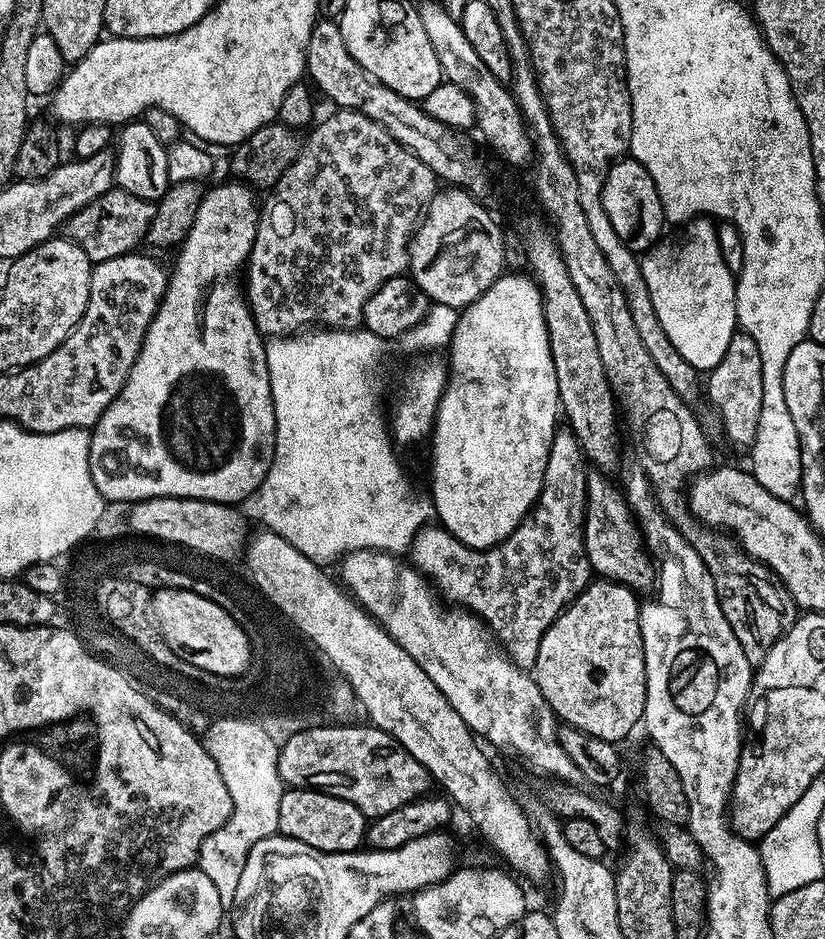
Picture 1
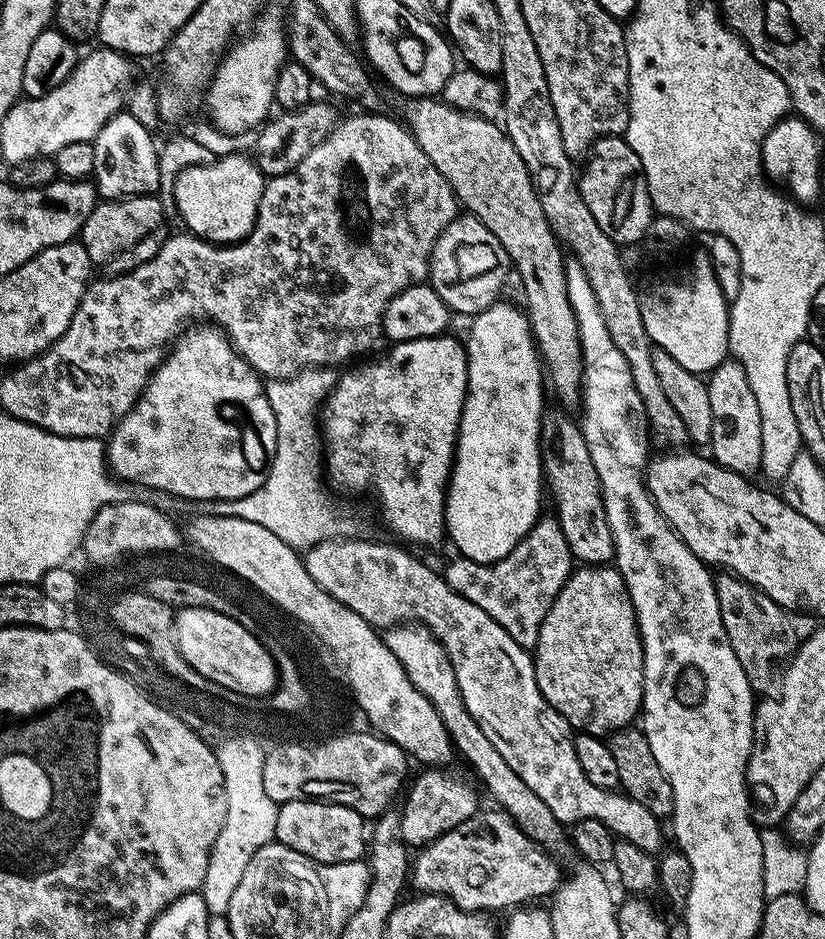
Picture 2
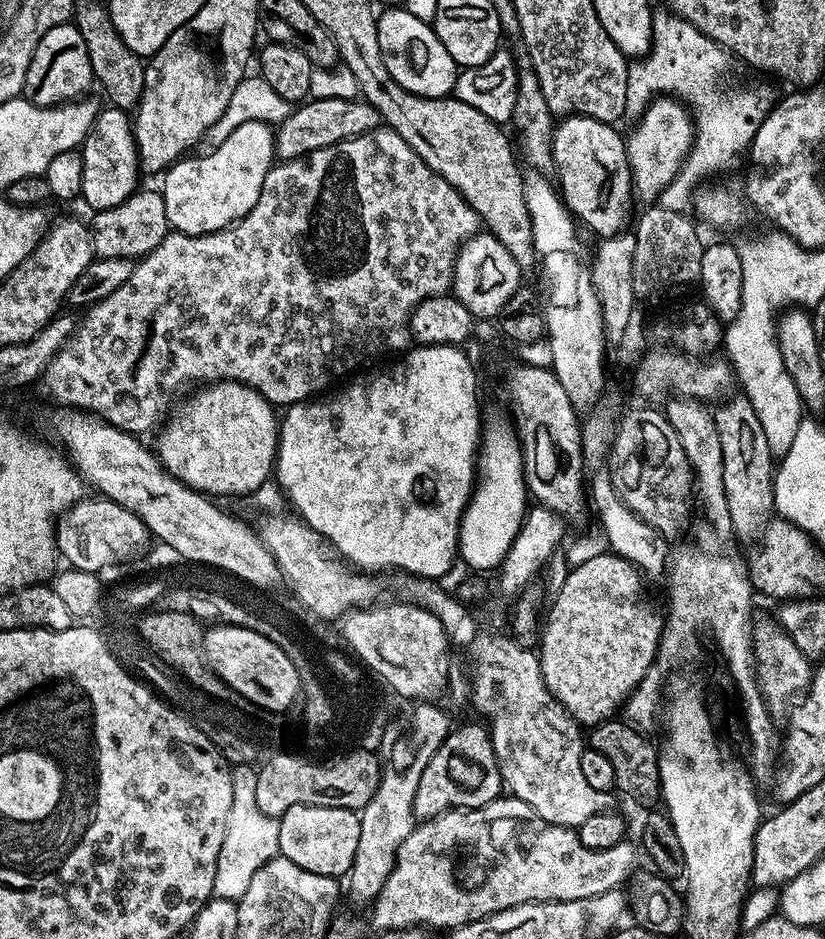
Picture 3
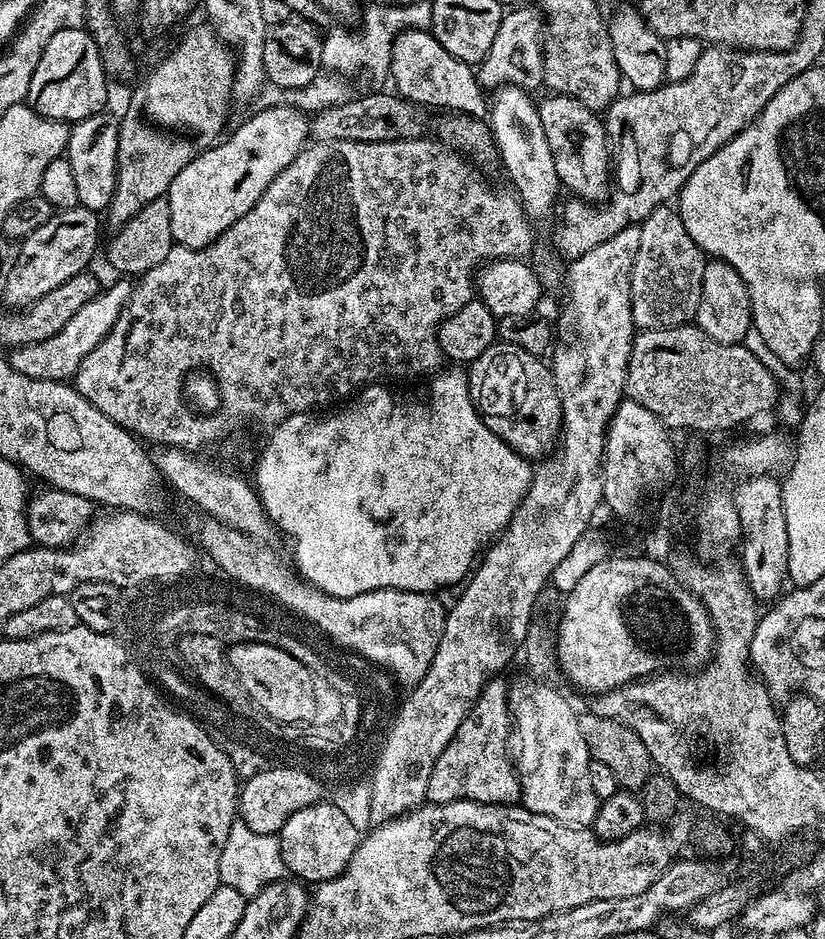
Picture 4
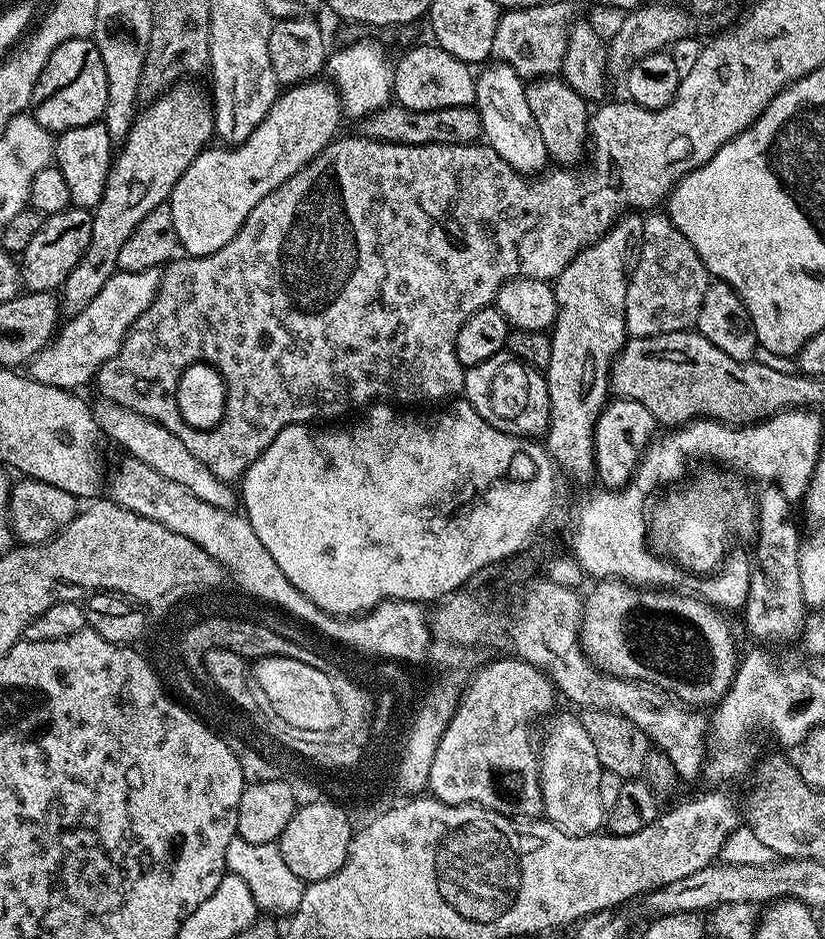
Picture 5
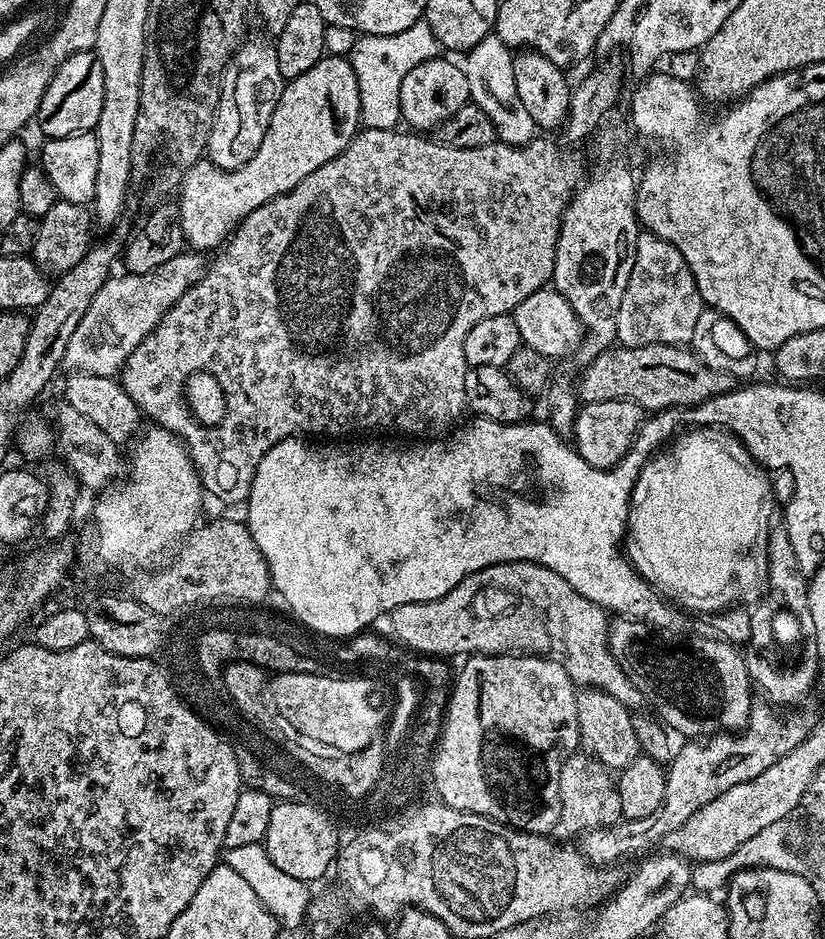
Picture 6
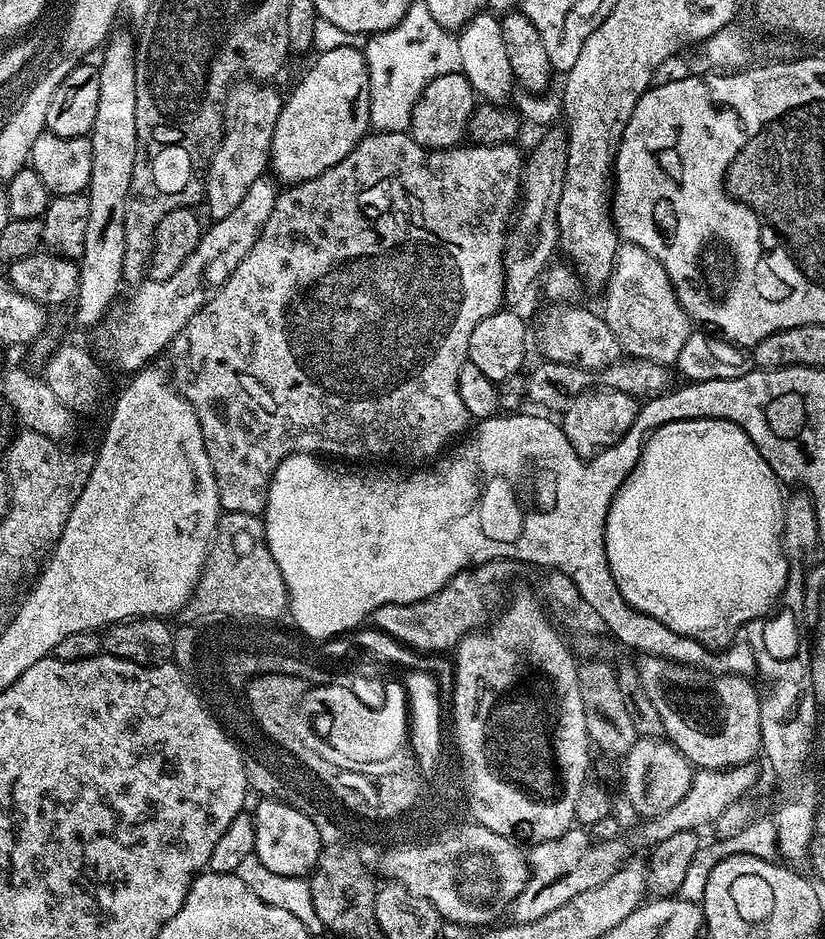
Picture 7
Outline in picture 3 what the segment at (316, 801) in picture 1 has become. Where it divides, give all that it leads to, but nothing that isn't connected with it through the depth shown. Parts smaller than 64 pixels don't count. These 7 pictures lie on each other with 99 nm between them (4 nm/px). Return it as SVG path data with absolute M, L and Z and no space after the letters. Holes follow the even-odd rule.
M290 806L286 814L279 816L279 855L286 857L294 866L310 870L310 874L326 874L337 878L347 877L352 871L354 854L358 854L360 818L350 808L326 806Z

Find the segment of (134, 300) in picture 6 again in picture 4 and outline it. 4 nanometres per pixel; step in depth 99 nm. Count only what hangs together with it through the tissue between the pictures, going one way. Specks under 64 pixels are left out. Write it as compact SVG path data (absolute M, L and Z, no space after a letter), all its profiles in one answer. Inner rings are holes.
M117 279L117 284L105 287L93 300L86 302L54 338L46 338L42 342L27 344L21 348L13 348L7 353L8 364L18 370L18 374L26 374L26 378L38 378L39 380L58 380L68 382L75 377L78 366L82 366L82 360L110 334L114 322L118 322L118 314L132 298L133 285L127 279Z

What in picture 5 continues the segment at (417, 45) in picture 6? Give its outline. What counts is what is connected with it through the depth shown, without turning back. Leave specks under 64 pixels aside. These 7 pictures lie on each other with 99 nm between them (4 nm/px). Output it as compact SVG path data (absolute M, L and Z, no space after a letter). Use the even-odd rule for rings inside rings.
M360 40L341 52L327 57L326 76L335 84L336 92L340 95L340 107L345 117L354 116L363 121L365 116L374 114L380 108L385 108L393 99L392 86L394 83L394 64L388 61L388 52L380 44L372 40Z

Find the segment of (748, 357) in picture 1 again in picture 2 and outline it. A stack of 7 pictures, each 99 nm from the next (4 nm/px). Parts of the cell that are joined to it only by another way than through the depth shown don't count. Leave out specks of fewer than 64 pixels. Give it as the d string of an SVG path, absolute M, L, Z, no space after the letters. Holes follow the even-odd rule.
M729 358L710 373L707 381L710 410L714 414L711 459L726 470L734 470L734 474L755 477L760 472L762 462L762 418L758 414L758 401L754 398L754 390L750 390L750 382L746 382L746 370L742 370L737 360Z

